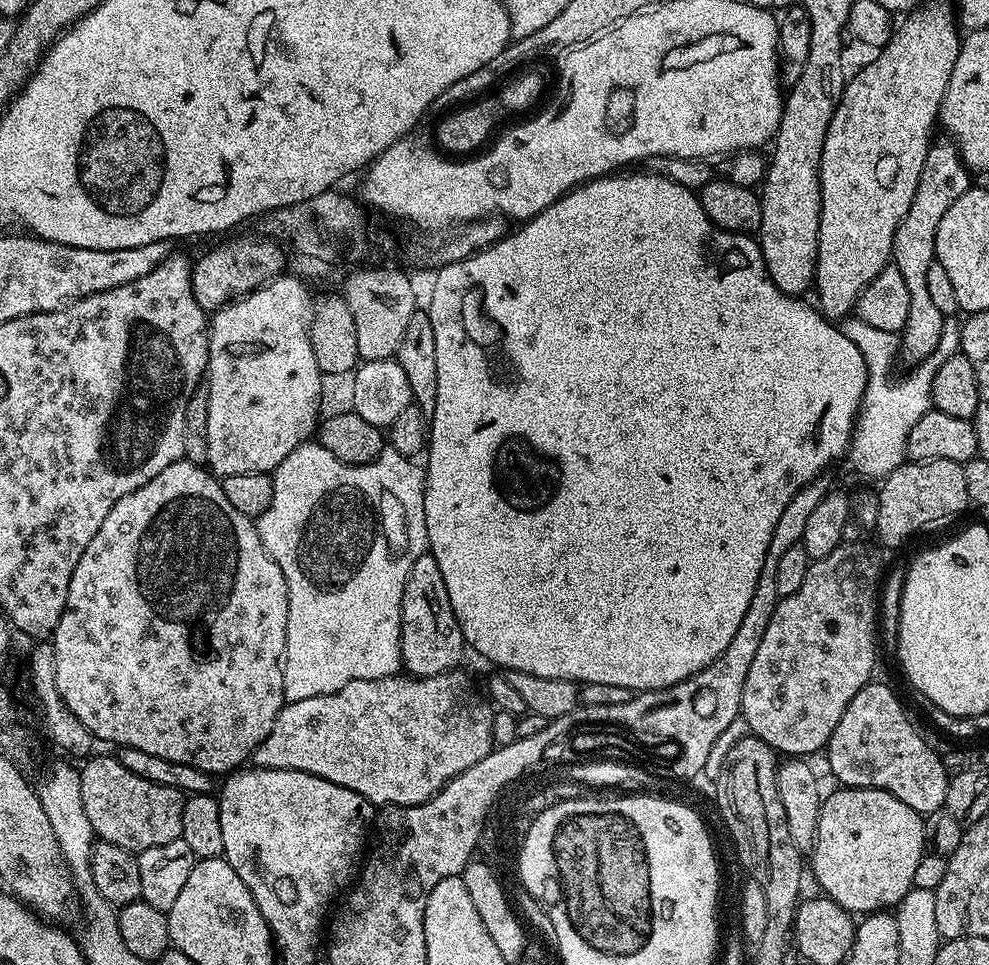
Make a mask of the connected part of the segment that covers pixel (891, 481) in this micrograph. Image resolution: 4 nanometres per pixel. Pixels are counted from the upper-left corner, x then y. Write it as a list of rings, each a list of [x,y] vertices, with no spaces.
[[[949,460],[905,462],[883,479],[876,492],[874,531],[888,548],[896,548],[903,540],[919,532],[932,532],[951,522],[970,508],[966,494],[964,465]]]

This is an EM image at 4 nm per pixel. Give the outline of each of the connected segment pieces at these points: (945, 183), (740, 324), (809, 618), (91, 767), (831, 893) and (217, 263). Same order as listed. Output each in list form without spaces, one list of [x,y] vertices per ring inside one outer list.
[[[933,143],[926,154],[926,162],[922,166],[922,174],[918,178],[918,190],[914,190],[914,202],[910,202],[910,210],[906,210],[906,218],[898,226],[894,234],[891,263],[902,274],[906,281],[906,291],[910,294],[910,312],[906,314],[899,351],[911,362],[919,362],[927,358],[936,348],[939,334],[942,332],[946,317],[940,313],[938,306],[930,298],[926,287],[926,273],[936,259],[936,235],[938,222],[950,206],[970,187],[970,169],[960,159],[960,151],[955,143]]]
[[[637,170],[637,172],[632,172],[632,173],[630,173],[630,174],[629,174],[629,176],[620,176],[620,175],[624,175],[624,174],[609,174],[609,175],[607,175],[607,176],[598,176],[598,177],[596,177],[596,179],[595,179],[595,180],[590,180],[590,181],[587,181],[587,182],[585,182],[585,183],[583,183],[583,184],[581,184],[581,185],[579,185],[579,186],[577,186],[577,187],[575,187],[575,188],[573,188],[573,189],[572,189],[572,191],[571,191],[571,192],[565,192],[565,193],[564,193],[564,195],[563,195],[563,196],[561,196],[561,197],[560,197],[560,199],[558,199],[558,200],[556,200],[556,201],[554,201],[554,203],[552,203],[552,204],[551,204],[551,205],[550,205],[550,206],[546,206],[546,207],[545,207],[545,208],[544,208],[544,209],[543,209],[543,210],[541,210],[541,212],[539,212],[539,214],[538,214],[538,215],[537,215],[537,216],[533,216],[533,217],[532,217],[532,219],[530,219],[530,220],[526,220],[526,221],[523,221],[523,223],[521,223],[521,224],[520,224],[520,225],[519,225],[519,227],[517,227],[517,228],[520,228],[520,229],[518,229],[518,230],[517,230],[517,232],[516,232],[516,229],[515,229],[515,230],[512,230],[512,231],[509,231],[509,233],[508,233],[508,235],[506,235],[506,236],[503,236],[503,238],[501,238],[501,239],[500,239],[500,241],[499,241],[499,242],[498,242],[498,243],[497,243],[497,244],[491,244],[491,245],[490,245],[490,246],[489,246],[489,248],[483,248],[483,250],[482,250],[482,251],[480,251],[480,252],[476,252],[476,253],[475,253],[475,254],[473,254],[473,256],[467,256],[467,257],[466,257],[466,258],[465,258],[465,259],[464,259],[464,260],[456,260],[456,261],[454,261],[454,262],[453,262],[453,264],[446,264],[446,265],[443,265],[443,267],[441,267],[441,268],[440,268],[440,269],[439,269],[439,271],[437,271],[437,272],[440,272],[440,273],[438,273],[438,274],[437,274],[437,276],[436,276],[436,281],[434,281],[434,282],[433,282],[433,284],[432,284],[432,308],[431,308],[431,307],[429,307],[429,308],[428,308],[428,309],[427,309],[427,313],[428,313],[428,317],[429,317],[429,318],[430,318],[430,326],[434,326],[434,354],[435,354],[435,355],[436,355],[436,373],[437,373],[437,374],[438,374],[438,398],[437,398],[437,399],[436,399],[436,405],[435,405],[435,406],[434,406],[434,410],[433,410],[433,411],[432,411],[432,415],[431,415],[431,417],[430,417],[430,435],[429,435],[429,437],[428,437],[428,442],[427,442],[427,445],[426,445],[426,457],[427,457],[427,456],[428,456],[428,464],[427,464],[427,463],[426,463],[426,471],[425,471],[425,474],[424,474],[424,513],[425,513],[425,514],[426,514],[426,534],[427,534],[427,535],[428,535],[428,552],[429,552],[429,553],[430,553],[430,555],[432,555],[432,557],[433,557],[433,558],[434,558],[434,562],[438,562],[438,570],[442,570],[442,579],[444,579],[444,581],[445,581],[445,582],[446,582],[446,594],[450,594],[450,606],[451,606],[451,607],[452,607],[452,609],[453,609],[453,610],[454,610],[454,618],[455,618],[455,619],[456,619],[456,621],[457,621],[457,622],[458,622],[458,626],[459,626],[459,627],[460,627],[460,629],[461,629],[461,630],[462,630],[462,634],[463,634],[463,635],[464,635],[464,642],[465,642],[465,645],[467,645],[467,647],[468,647],[468,648],[469,648],[469,649],[471,649],[471,651],[472,651],[472,648],[473,648],[473,650],[474,650],[474,651],[476,651],[476,652],[477,652],[477,654],[478,654],[478,655],[480,655],[480,656],[485,656],[485,658],[486,658],[486,659],[488,659],[488,660],[489,660],[489,662],[490,662],[490,663],[492,663],[492,664],[497,664],[497,666],[498,666],[498,667],[500,667],[500,668],[497,668],[497,669],[500,669],[500,670],[507,670],[507,671],[508,671],[508,672],[525,672],[525,673],[526,673],[526,674],[538,674],[538,678],[562,678],[562,679],[563,679],[563,680],[575,680],[575,681],[577,681],[577,682],[579,682],[579,683],[580,683],[580,684],[581,684],[581,685],[585,685],[585,684],[593,684],[593,683],[594,683],[594,682],[606,682],[606,686],[622,686],[622,687],[623,687],[623,688],[628,688],[628,689],[629,689],[629,690],[631,690],[631,691],[632,691],[632,693],[633,693],[633,694],[639,694],[639,693],[641,693],[641,692],[657,692],[657,691],[658,691],[658,689],[659,689],[659,688],[669,688],[669,687],[670,687],[670,686],[674,686],[674,685],[675,685],[675,684],[677,684],[677,683],[678,683],[678,682],[682,682],[682,681],[683,681],[683,680],[685,680],[685,679],[686,679],[686,678],[690,678],[690,677],[691,677],[691,676],[693,676],[693,675],[694,675],[694,674],[698,674],[698,673],[699,673],[699,672],[701,672],[701,671],[702,671],[702,670],[703,670],[703,669],[704,669],[704,668],[705,668],[705,667],[706,667],[706,666],[710,666],[710,665],[711,665],[711,664],[713,664],[713,663],[714,663],[714,662],[715,662],[715,661],[716,661],[716,659],[718,659],[718,658],[719,658],[719,657],[720,657],[720,655],[721,655],[721,654],[722,654],[722,650],[726,650],[726,646],[730,646],[730,638],[734,638],[734,634],[735,634],[735,632],[736,632],[736,631],[737,631],[737,630],[738,630],[738,626],[739,626],[739,625],[740,625],[740,624],[741,624],[741,623],[742,623],[742,617],[744,617],[744,615],[745,615],[745,614],[746,614],[746,610],[747,610],[747,608],[748,608],[748,607],[749,607],[749,606],[750,606],[750,598],[754,598],[754,590],[755,590],[755,589],[756,589],[756,587],[757,587],[757,586],[758,586],[758,574],[762,574],[762,562],[766,562],[766,558],[767,558],[767,557],[768,557],[768,551],[769,551],[769,550],[770,550],[770,538],[771,538],[771,537],[772,537],[772,535],[773,535],[773,534],[774,534],[774,526],[778,526],[778,518],[782,518],[782,510],[786,510],[786,506],[790,506],[790,498],[794,498],[794,494],[798,494],[798,493],[799,493],[799,492],[801,492],[801,490],[802,490],[802,489],[803,489],[803,488],[805,488],[805,486],[807,486],[807,485],[808,485],[808,483],[810,483],[810,481],[811,481],[811,480],[814,480],[814,479],[816,479],[816,477],[817,477],[817,476],[819,476],[819,475],[821,475],[821,473],[823,473],[823,472],[824,472],[824,471],[825,471],[825,469],[827,469],[827,468],[824,468],[824,467],[826,467],[826,466],[827,466],[827,464],[828,464],[828,463],[830,463],[830,462],[831,462],[831,460],[836,460],[836,459],[838,459],[838,458],[839,458],[839,456],[840,456],[840,455],[842,455],[842,457],[843,457],[843,456],[844,456],[844,455],[845,455],[845,453],[847,453],[847,452],[848,452],[848,451],[849,451],[849,441],[850,441],[850,439],[852,439],[852,430],[853,430],[853,425],[854,425],[854,424],[855,424],[855,422],[856,422],[856,417],[857,417],[857,413],[858,413],[858,412],[859,412],[859,410],[860,410],[860,403],[861,403],[861,402],[862,402],[862,400],[863,400],[863,392],[864,392],[864,391],[865,391],[865,390],[866,390],[866,384],[867,384],[867,368],[866,368],[866,364],[865,364],[865,362],[863,362],[863,358],[862,358],[862,352],[861,352],[861,351],[859,351],[859,350],[858,350],[858,348],[857,348],[857,347],[856,347],[856,346],[854,346],[854,343],[852,343],[852,342],[850,342],[850,339],[849,339],[849,338],[847,338],[847,336],[846,336],[846,334],[844,334],[844,333],[843,333],[843,330],[842,330],[842,328],[841,328],[841,327],[840,327],[840,326],[837,326],[837,325],[836,325],[836,324],[835,324],[835,323],[833,323],[833,321],[831,321],[831,320],[829,320],[829,319],[828,319],[828,317],[827,317],[827,316],[825,316],[825,315],[824,315],[824,313],[823,313],[823,312],[821,312],[821,311],[819,311],[819,310],[817,310],[817,309],[816,309],[816,308],[815,308],[815,307],[813,307],[813,305],[812,305],[812,308],[813,308],[813,309],[812,309],[812,308],[811,308],[811,306],[810,306],[810,305],[808,305],[808,304],[807,304],[807,302],[806,302],[806,301],[807,301],[807,299],[804,299],[804,298],[797,298],[797,297],[794,297],[794,296],[788,296],[788,295],[787,295],[787,294],[785,294],[785,292],[783,292],[783,291],[782,291],[782,290],[778,290],[778,286],[774,286],[774,282],[773,282],[773,281],[772,281],[772,279],[771,279],[771,278],[770,278],[770,277],[768,277],[768,272],[767,272],[767,270],[765,270],[765,269],[764,269],[764,259],[763,259],[763,258],[762,258],[762,250],[761,250],[761,249],[760,249],[760,245],[759,245],[759,243],[757,243],[757,241],[756,241],[756,240],[755,240],[755,239],[753,239],[753,237],[752,237],[752,236],[743,236],[743,235],[742,235],[742,234],[738,234],[738,233],[737,233],[737,232],[727,232],[727,231],[726,231],[726,230],[722,230],[722,229],[721,229],[721,228],[713,228],[713,226],[712,226],[712,223],[711,223],[711,222],[710,222],[710,218],[709,218],[709,217],[708,217],[708,215],[707,215],[707,214],[706,214],[706,210],[702,210],[702,206],[701,206],[701,205],[700,205],[700,198],[699,198],[699,195],[697,195],[697,193],[696,193],[696,192],[695,192],[695,191],[693,191],[693,189],[691,189],[691,188],[687,188],[687,187],[686,187],[686,186],[678,186],[678,182],[670,182],[670,178],[666,178],[666,177],[665,177],[665,176],[655,176],[655,174],[654,174],[654,173],[653,173],[653,172],[645,172],[645,171],[643,171],[643,170]]]
[[[864,542],[855,544],[840,543],[834,550],[830,550],[830,554],[826,554],[826,558],[821,560],[813,560],[809,563],[806,570],[806,578],[802,582],[802,586],[798,586],[798,590],[794,590],[794,594],[789,596],[781,596],[776,602],[776,609],[774,610],[774,618],[770,618],[770,626],[766,626],[766,634],[762,638],[761,644],[758,646],[758,654],[754,654],[754,662],[750,665],[749,672],[746,673],[746,686],[742,686],[742,702],[740,703],[740,716],[742,720],[748,723],[747,731],[751,735],[756,736],[762,742],[766,742],[771,746],[773,752],[783,754],[788,758],[808,758],[811,757],[811,752],[827,749],[828,739],[830,734],[834,734],[834,726],[838,726],[842,714],[846,714],[846,706],[850,706],[850,698],[854,698],[854,694],[858,694],[858,690],[862,690],[873,679],[872,671],[876,668],[876,595],[880,592],[880,560],[876,557],[876,552],[872,548],[867,548]]]
[[[115,755],[95,756],[83,761],[84,768],[79,769],[79,774],[82,806],[99,839],[114,842],[114,846],[122,846],[133,854],[180,839],[185,793],[158,782],[146,782],[146,778],[138,778],[138,774],[130,774]]]
[[[837,787],[837,792],[832,792],[823,797],[820,813],[818,814],[818,830],[816,831],[816,841],[810,853],[810,876],[816,879],[816,884],[821,893],[827,896],[838,906],[842,906],[847,912],[853,914],[871,914],[873,912],[883,912],[885,910],[895,909],[896,905],[905,894],[913,888],[914,870],[918,866],[920,859],[926,855],[924,847],[924,816],[919,812],[910,810],[910,806],[906,806],[906,802],[898,802],[898,798],[894,798],[894,794],[890,794],[886,790],[878,790],[877,788],[845,788]]]
[[[257,234],[257,236],[235,236],[236,235],[233,235],[231,238],[228,238],[233,238],[233,240],[228,240],[225,242],[225,244],[218,245],[217,248],[214,248],[210,252],[206,253],[200,261],[195,261],[195,263],[192,264],[192,289],[194,290],[194,298],[198,302],[198,306],[202,306],[202,310],[209,314],[216,313],[219,310],[219,308],[224,307],[224,305],[226,304],[231,304],[233,300],[241,296],[250,295],[251,292],[253,292],[254,290],[258,290],[259,288],[261,288],[263,284],[269,284],[270,281],[276,279],[277,276],[281,275],[281,273],[285,271],[283,252],[283,250],[285,251],[285,249],[281,247],[281,245],[277,243],[275,239],[265,238],[263,235],[260,234]]]

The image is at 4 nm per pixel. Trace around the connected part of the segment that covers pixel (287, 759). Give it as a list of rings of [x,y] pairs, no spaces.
[[[453,670],[434,674],[433,676],[414,677],[407,674],[383,676],[381,680],[355,680],[346,682],[342,690],[334,694],[326,694],[318,698],[302,698],[290,700],[280,709],[278,718],[274,718],[274,726],[270,726],[270,734],[252,751],[251,763],[257,768],[281,768],[282,770],[298,770],[306,774],[314,774],[318,778],[326,778],[338,786],[346,786],[346,790],[354,790],[362,794],[373,806],[399,806],[409,808],[415,804],[425,804],[431,796],[437,796],[451,780],[462,770],[470,770],[474,762],[482,762],[486,754],[490,754],[494,747],[492,742],[492,718],[494,708],[491,703],[472,685],[470,677],[464,670]]]

